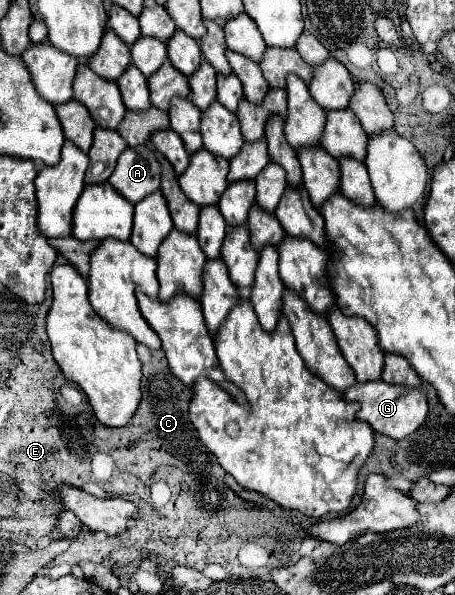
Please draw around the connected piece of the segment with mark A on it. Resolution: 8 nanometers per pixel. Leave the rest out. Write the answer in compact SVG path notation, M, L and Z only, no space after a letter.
M143 146L127 148L109 178L109 184L131 204L139 204L145 196L157 192L161 186L161 166L155 158L155 152Z

